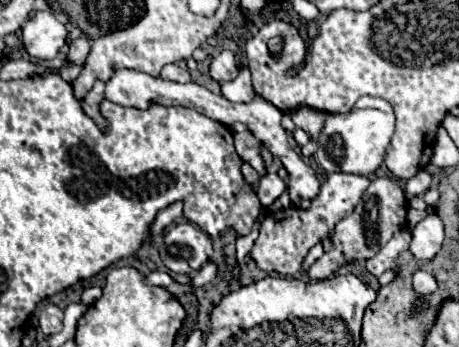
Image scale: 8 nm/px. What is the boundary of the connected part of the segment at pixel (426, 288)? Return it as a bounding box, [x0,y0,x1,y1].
[413,270,437,295]

